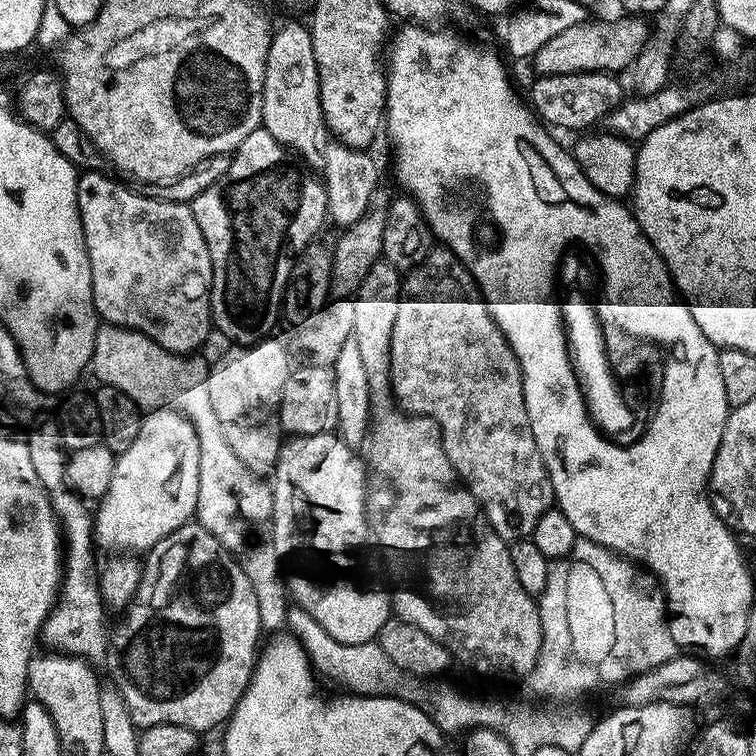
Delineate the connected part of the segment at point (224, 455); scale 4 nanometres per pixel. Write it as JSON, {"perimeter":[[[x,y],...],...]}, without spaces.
{"perimeter":[[[101,323],[96,329],[90,372],[100,379],[99,383],[103,386],[114,386],[114,390],[122,390],[122,394],[126,394],[126,398],[133,400],[142,410],[172,408],[186,416],[198,434],[198,468],[212,468],[224,474],[228,514],[244,514],[244,538],[252,540],[248,546],[250,554],[246,550],[246,558],[266,558],[268,562],[264,578],[256,578],[254,598],[258,598],[261,629],[265,633],[276,634],[285,627],[288,619],[290,593],[282,575],[282,568],[274,568],[274,560],[281,560],[276,548],[270,548],[268,544],[258,544],[260,538],[266,536],[266,520],[272,520],[272,489],[267,479],[254,475],[239,460],[238,454],[230,450],[230,442],[226,442],[226,434],[222,434],[218,414],[214,414],[214,405],[210,402],[209,367],[209,361],[204,361],[200,354],[189,358],[184,354],[167,352],[162,346],[158,346],[158,342],[132,328]]]}

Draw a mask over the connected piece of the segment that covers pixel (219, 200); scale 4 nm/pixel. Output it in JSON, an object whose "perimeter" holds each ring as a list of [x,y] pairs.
{"perimeter":[[[261,126],[246,137],[246,142],[236,147],[230,170],[226,170],[214,186],[206,186],[206,190],[191,202],[194,222],[198,222],[198,230],[202,230],[202,238],[206,238],[206,246],[210,250],[212,322],[237,345],[247,346],[265,339],[276,320],[278,324],[282,316],[284,288],[292,267],[304,249],[319,237],[316,235],[320,227],[326,224],[328,203],[324,186],[312,176],[315,176],[313,169],[301,163],[288,145],[278,142],[274,134]]]}

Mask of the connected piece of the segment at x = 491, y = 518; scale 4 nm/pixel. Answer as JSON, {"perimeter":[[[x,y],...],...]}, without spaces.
{"perimeter":[[[433,247],[417,268],[412,269],[403,277],[398,301],[398,314],[394,317],[394,330],[390,338],[390,378],[392,379],[393,397],[403,411],[413,416],[428,416],[433,420],[442,434],[442,442],[446,450],[446,458],[452,463],[461,484],[480,505],[481,513],[487,518],[488,525],[499,534],[503,540],[515,542],[527,540],[531,537],[534,526],[538,526],[538,518],[546,514],[553,507],[552,483],[548,477],[546,466],[542,462],[542,454],[534,442],[534,434],[530,430],[530,418],[526,414],[524,401],[524,387],[522,386],[522,370],[516,361],[514,350],[508,344],[505,336],[500,334],[500,327],[492,320],[488,305],[484,303],[484,296],[475,278],[468,273],[466,266],[449,248]]]}

